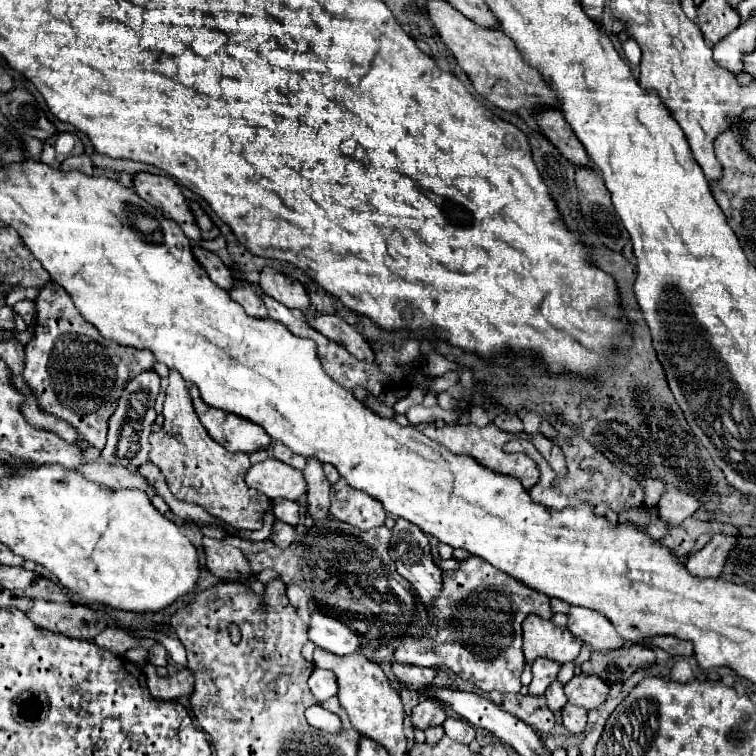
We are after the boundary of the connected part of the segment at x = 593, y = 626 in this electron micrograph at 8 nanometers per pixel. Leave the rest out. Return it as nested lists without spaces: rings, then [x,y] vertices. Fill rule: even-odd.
[[[570,606],[566,628],[576,638],[590,644],[594,650],[612,650],[624,644],[624,640],[616,634],[610,620],[606,620],[606,616],[602,616],[600,612],[588,608]]]

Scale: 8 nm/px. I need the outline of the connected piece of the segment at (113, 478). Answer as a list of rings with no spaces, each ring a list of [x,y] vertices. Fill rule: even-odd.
[[[98,460],[98,462],[92,462],[92,464],[84,464],[78,472],[86,480],[98,482],[102,486],[110,486],[110,488],[138,488],[138,490],[144,490],[144,492],[148,492],[152,496],[152,490],[148,488],[146,480],[138,472],[130,472],[128,468],[106,464],[104,460]]]

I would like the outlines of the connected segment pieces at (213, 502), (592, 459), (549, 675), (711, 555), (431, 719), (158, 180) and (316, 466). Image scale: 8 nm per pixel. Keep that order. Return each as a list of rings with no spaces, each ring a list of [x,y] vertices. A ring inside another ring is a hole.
[[[170,370],[168,380],[170,386],[166,390],[166,402],[162,410],[166,420],[158,434],[150,434],[150,462],[162,470],[172,494],[178,500],[202,506],[206,512],[224,520],[232,528],[260,530],[264,524],[264,514],[272,508],[272,500],[266,494],[246,486],[244,476],[252,466],[248,454],[228,452],[222,444],[212,440],[192,408],[188,386],[182,376]]]
[[[572,436],[572,438],[564,438],[560,442],[564,454],[566,454],[566,462],[568,462],[568,476],[566,478],[556,478],[554,472],[550,470],[550,466],[542,460],[540,454],[536,454],[532,448],[532,444],[528,444],[526,440],[516,440],[520,442],[520,450],[524,454],[532,454],[532,458],[538,462],[540,468],[540,482],[530,490],[530,498],[536,504],[542,504],[550,510],[564,510],[568,506],[580,506],[580,504],[588,504],[594,508],[596,516],[606,516],[608,510],[614,510],[616,514],[632,510],[632,508],[640,508],[642,500],[644,500],[644,488],[632,480],[630,476],[626,476],[620,468],[616,468],[610,460],[606,460],[588,440],[582,440],[582,436]]]
[[[538,658],[532,664],[532,682],[528,686],[528,694],[544,694],[550,682],[560,672],[560,664],[548,658]]]
[[[714,536],[700,552],[686,560],[686,570],[694,578],[718,578],[724,568],[726,554],[734,544],[734,536]]]
[[[422,700],[410,714],[414,730],[426,730],[430,726],[440,726],[446,720],[442,704],[436,700]]]
[[[138,172],[134,176],[134,190],[142,200],[156,206],[162,212],[162,216],[176,220],[178,226],[182,228],[182,232],[190,240],[194,240],[194,242],[200,240],[200,232],[194,222],[194,216],[184,200],[178,184],[172,178],[150,174],[150,172]]]
[[[308,458],[304,468],[304,478],[308,484],[308,504],[310,514],[316,522],[322,522],[328,518],[330,508],[330,482],[326,480],[326,474],[322,470],[322,462],[318,458]]]

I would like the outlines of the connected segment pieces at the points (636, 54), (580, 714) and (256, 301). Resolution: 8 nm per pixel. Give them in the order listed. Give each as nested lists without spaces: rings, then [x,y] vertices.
[[[626,40],[622,44],[622,48],[624,48],[624,54],[630,64],[634,64],[634,66],[640,64],[640,48],[638,48],[638,44],[634,44],[634,40]]]
[[[566,704],[562,708],[562,724],[566,726],[566,730],[572,736],[586,734],[586,710],[572,706],[572,704]]]
[[[244,280],[242,286],[234,288],[234,292],[230,292],[230,296],[232,296],[232,300],[236,300],[236,302],[246,310],[248,316],[268,318],[268,312],[266,312],[266,308],[264,308],[260,296],[258,296],[256,290],[252,288],[252,284],[248,284],[246,280]]]

